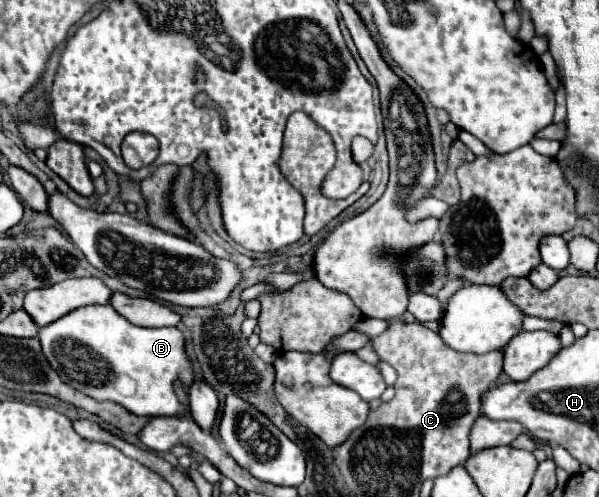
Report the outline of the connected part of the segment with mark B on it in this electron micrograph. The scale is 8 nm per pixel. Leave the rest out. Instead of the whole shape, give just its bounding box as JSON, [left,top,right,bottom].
[38,304,194,416]

